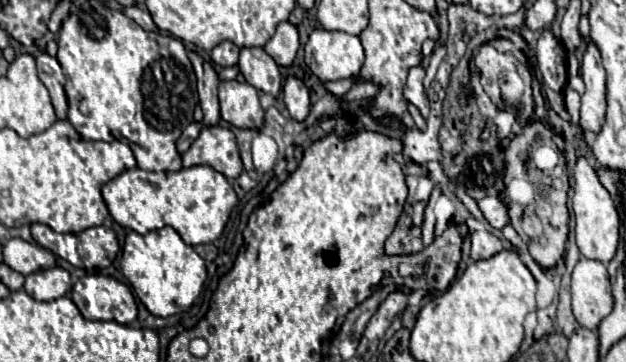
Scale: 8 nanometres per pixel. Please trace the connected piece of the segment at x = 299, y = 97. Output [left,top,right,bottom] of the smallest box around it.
[282,76,310,120]

